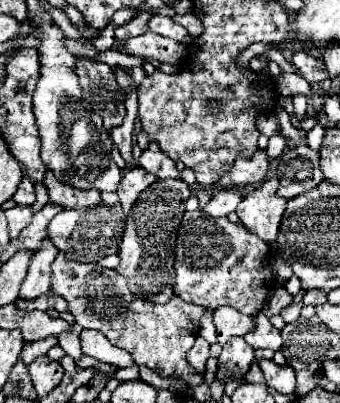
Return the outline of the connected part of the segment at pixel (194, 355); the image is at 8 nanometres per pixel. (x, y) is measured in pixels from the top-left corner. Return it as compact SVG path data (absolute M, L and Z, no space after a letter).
M197 337L197 343L189 349L187 359L189 359L189 365L191 365L195 371L203 373L203 371L205 371L205 361L209 359L209 343L207 343L205 339Z

